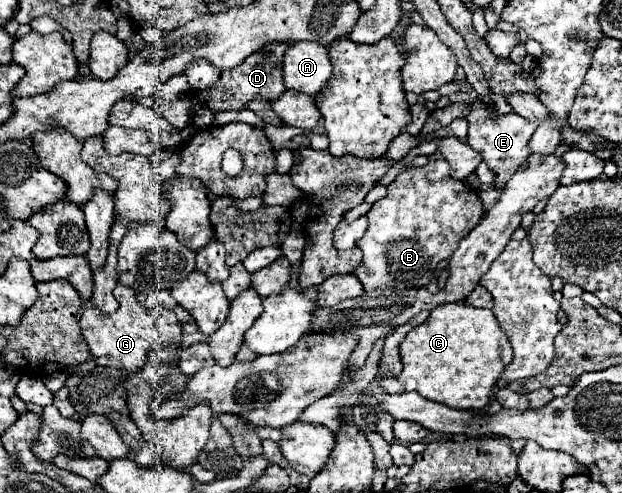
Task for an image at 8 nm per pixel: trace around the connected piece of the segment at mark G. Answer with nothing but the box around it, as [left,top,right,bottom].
[79,285,181,373]

